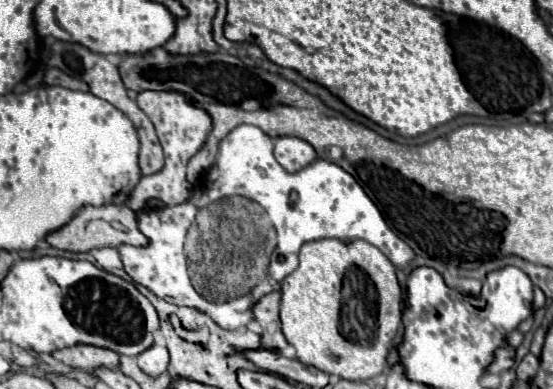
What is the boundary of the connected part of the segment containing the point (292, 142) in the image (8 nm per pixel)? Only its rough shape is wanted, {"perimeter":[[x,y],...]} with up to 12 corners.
{"perimeter":[[297,137],[275,139],[275,159],[295,173],[311,165],[315,149]]}

